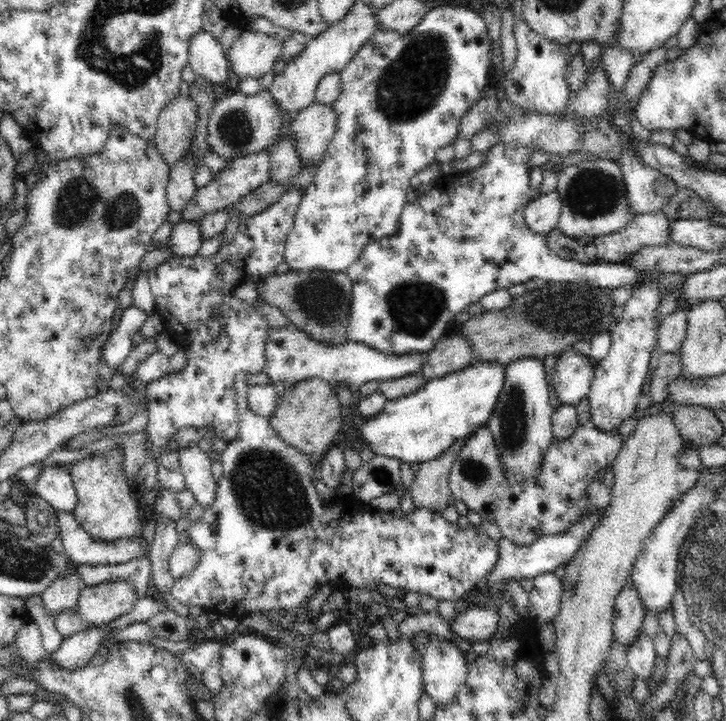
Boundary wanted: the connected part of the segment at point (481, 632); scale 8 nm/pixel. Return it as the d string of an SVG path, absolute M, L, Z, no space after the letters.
M470 606L450 621L450 628L462 640L479 643L495 633L498 621L499 614L493 606Z

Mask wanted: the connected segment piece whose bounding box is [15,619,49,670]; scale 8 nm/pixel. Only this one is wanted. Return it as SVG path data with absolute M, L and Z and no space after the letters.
M31 619L20 627L15 636L15 644L17 644L20 658L31 666L31 670L36 670L38 662L42 662L42 659L49 656L44 650L44 644L42 644L40 628Z

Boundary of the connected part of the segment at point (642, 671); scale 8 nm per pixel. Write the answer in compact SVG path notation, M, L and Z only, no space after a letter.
M644 631L640 632L640 636L630 646L626 646L625 650L629 668L636 677L642 678L644 682L652 678L657 653L649 636Z

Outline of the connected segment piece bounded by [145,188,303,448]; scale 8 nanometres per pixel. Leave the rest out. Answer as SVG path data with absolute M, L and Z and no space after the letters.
M296 188L286 191L280 196L278 202L272 204L269 208L266 208L266 210L256 213L255 216L250 216L248 219L245 219L243 224L238 226L238 230L234 234L233 242L228 244L228 246L220 248L219 252L211 258L206 259L206 257L202 257L200 254L194 257L172 257L167 262L154 268L154 270L151 271L151 274L149 274L151 293L154 295L156 303L155 313L163 319L165 332L170 332L171 337L186 351L187 357L186 364L181 371L174 374L166 374L145 386L147 413L149 416L146 432L148 439L154 448L159 448L164 444L167 444L168 440L171 440L171 436L183 426L196 427L197 429L203 426L210 426L213 428L215 436L224 441L229 442L233 438L236 438L239 429L239 416L235 401L234 378L238 372L242 372L245 377L248 377L250 374L256 374L256 372L261 372L265 368L265 342L268 331L272 330L267 320L256 312L256 302L259 297L257 284L260 281L263 281L269 274L274 273L275 268L284 261L286 240L288 240L288 233L294 228L294 216L298 211L302 196L302 193L296 191Z

